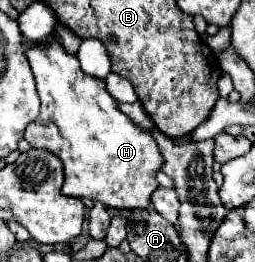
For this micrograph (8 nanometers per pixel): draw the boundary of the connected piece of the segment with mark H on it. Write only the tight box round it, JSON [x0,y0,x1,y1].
[25,41,163,209]

